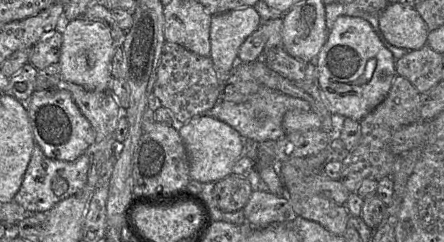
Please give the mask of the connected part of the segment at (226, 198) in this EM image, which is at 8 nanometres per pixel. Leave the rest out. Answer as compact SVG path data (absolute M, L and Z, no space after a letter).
M231 174L215 182L213 199L224 212L242 210L253 192L250 181L240 175Z

